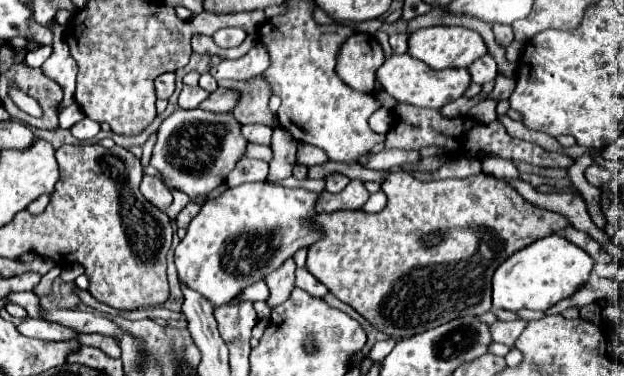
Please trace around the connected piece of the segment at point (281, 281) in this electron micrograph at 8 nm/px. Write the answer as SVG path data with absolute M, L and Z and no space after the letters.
M289 258L287 262L283 262L283 266L275 272L271 272L265 282L271 290L269 298L267 298L267 304L269 306L279 306L281 302L285 302L291 294L291 290L295 288L295 270L297 270L297 264L293 258Z

